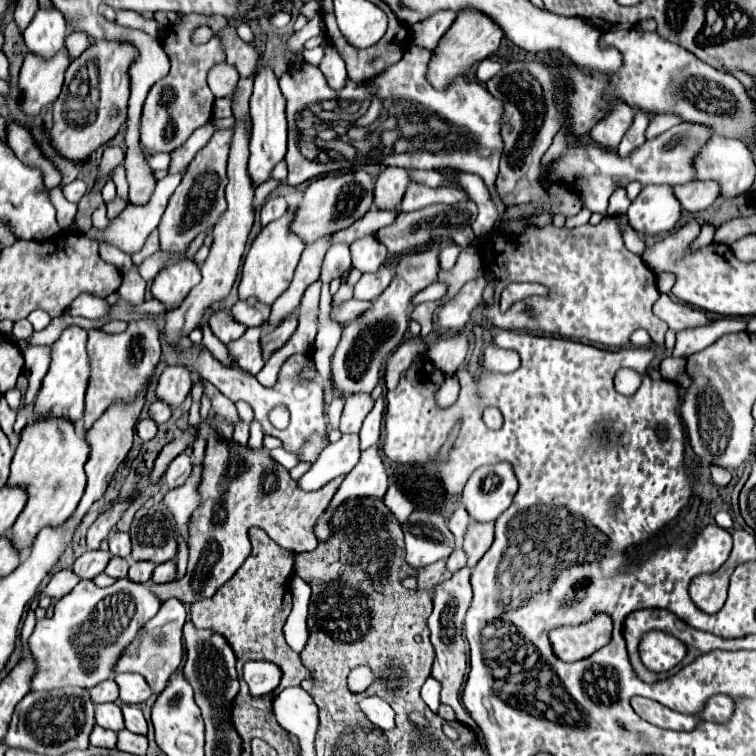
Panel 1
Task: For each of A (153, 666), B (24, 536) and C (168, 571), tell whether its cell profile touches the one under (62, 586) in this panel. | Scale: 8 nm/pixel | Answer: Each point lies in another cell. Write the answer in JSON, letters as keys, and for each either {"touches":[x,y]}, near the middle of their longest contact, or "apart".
{"A":"apart","B":"apart","C":"apart"}

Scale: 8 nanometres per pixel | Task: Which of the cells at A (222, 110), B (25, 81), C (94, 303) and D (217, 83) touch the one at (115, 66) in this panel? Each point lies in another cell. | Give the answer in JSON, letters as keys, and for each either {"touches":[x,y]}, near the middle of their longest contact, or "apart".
{"A":"apart","B":{"touches":[62,83]},"C":"apart","D":"apart"}

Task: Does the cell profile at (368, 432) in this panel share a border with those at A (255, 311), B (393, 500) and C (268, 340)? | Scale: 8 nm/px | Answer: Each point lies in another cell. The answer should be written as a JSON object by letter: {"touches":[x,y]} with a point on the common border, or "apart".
{"A":"apart","B":"apart","C":"apart"}

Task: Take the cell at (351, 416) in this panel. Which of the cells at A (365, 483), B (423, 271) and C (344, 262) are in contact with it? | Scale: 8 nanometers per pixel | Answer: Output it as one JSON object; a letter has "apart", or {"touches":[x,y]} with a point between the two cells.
{"A":"apart","B":{"touches":[358,392]},"C":"apart"}

